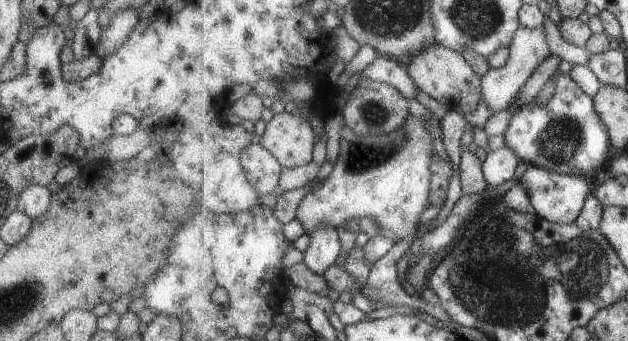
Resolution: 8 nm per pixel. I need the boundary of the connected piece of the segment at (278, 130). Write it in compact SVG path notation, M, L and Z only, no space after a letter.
M281 112L266 123L259 143L275 154L284 169L313 161L316 130L301 115Z

